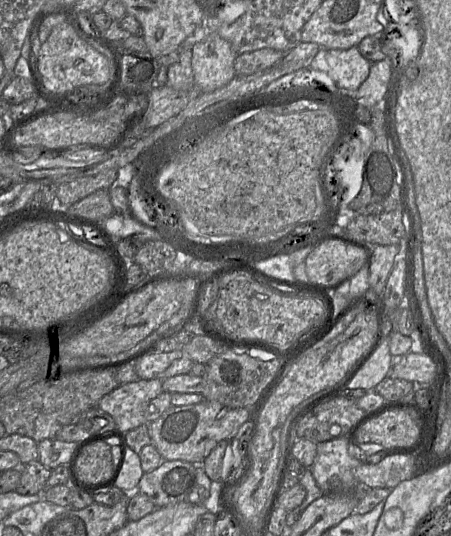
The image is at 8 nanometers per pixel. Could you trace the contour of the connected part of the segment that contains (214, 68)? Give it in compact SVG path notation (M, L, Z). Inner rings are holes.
M210 32L201 42L192 47L192 70L194 83L202 93L212 92L227 85L236 75L234 63L237 53L230 42L222 38L217 32Z

